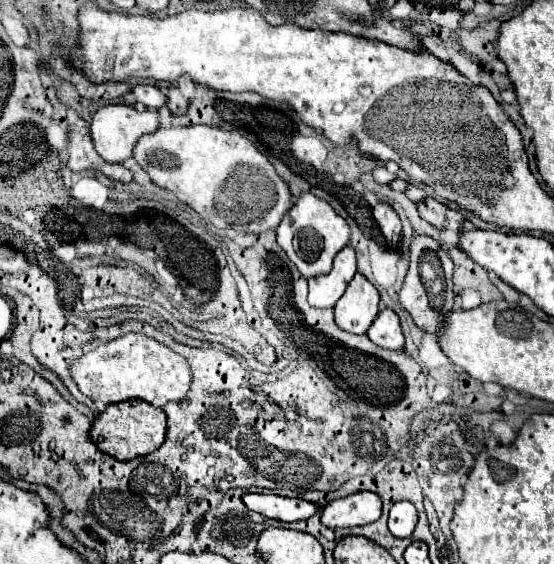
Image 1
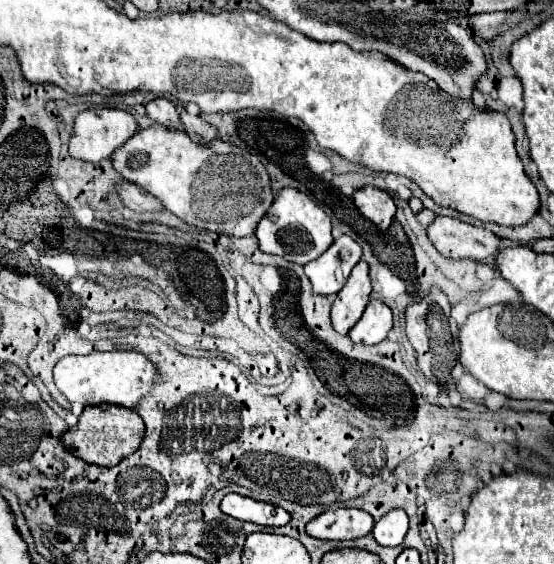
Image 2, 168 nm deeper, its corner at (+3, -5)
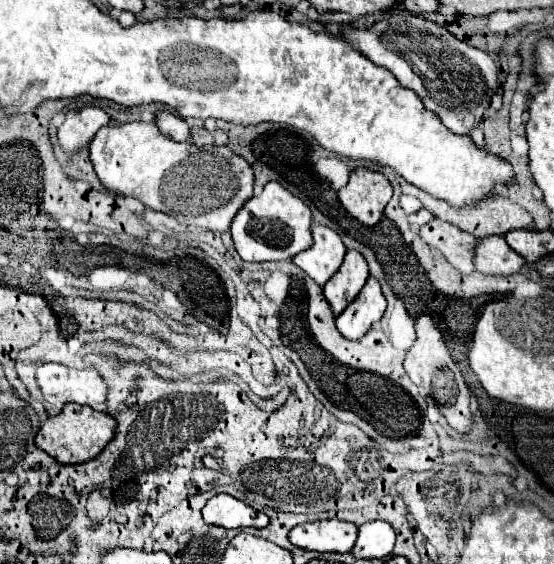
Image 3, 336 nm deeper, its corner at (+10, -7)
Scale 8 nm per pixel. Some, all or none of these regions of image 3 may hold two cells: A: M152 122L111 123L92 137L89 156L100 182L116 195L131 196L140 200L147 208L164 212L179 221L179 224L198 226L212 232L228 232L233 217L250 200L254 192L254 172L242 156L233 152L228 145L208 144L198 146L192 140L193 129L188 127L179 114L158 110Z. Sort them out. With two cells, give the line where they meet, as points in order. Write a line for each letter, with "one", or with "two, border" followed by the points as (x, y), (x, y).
A: two, border (154, 121), (155, 125), (166, 136), (177, 141), (190, 139)

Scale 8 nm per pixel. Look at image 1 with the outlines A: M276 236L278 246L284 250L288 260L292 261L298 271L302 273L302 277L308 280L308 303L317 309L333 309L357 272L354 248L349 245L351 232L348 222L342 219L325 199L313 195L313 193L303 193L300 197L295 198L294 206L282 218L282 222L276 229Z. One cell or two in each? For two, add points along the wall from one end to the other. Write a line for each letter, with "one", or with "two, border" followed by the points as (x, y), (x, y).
A: two, border (348, 243), (333, 259), (332, 266), (325, 275), (311, 277), (308, 280)

